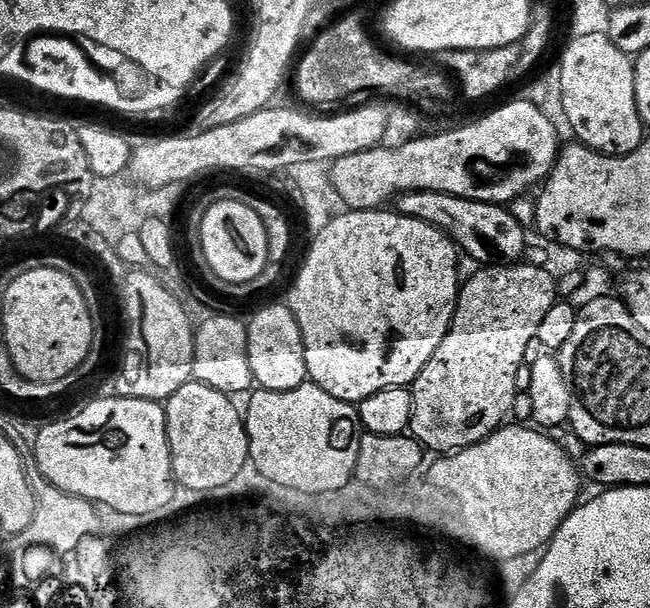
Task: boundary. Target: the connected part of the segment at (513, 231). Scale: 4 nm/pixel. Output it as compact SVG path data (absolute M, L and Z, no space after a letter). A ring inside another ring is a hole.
M422 190L421 192L400 193L394 201L394 208L402 216L421 220L430 226L440 228L448 233L465 253L468 251L477 260L475 262L477 265L488 266L493 262L498 264L514 264L525 259L524 247L527 246L528 240L524 237L524 228L522 225L516 224L515 214L508 212L512 210L509 210L503 204L487 204L486 202L478 202L477 200L458 198L454 194L442 194L441 192Z

